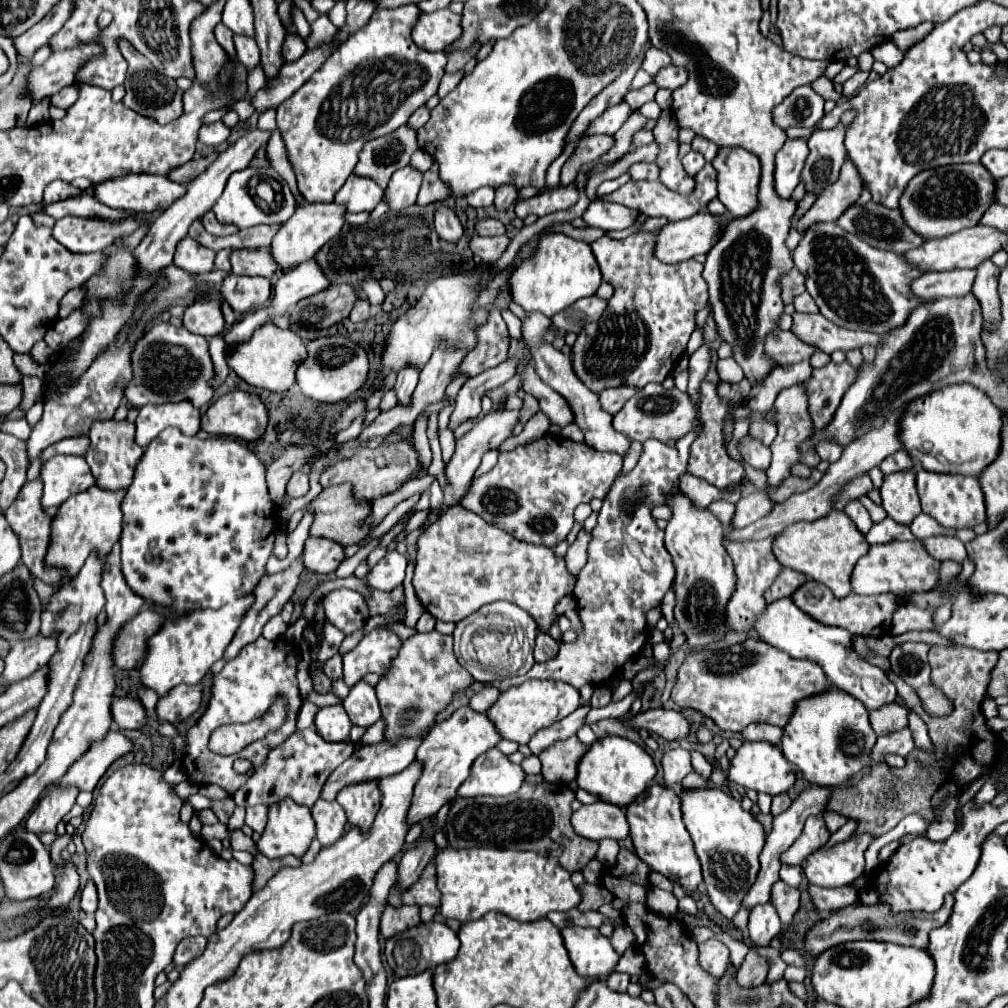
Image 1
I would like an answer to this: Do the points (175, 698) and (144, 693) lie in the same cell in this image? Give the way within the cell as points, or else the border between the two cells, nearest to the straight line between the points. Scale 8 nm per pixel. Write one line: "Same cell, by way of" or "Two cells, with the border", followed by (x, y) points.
Two cells, with the border (154, 717), (156, 713), (156, 703), (158, 703), (158, 699), (160, 699), (160, 697)

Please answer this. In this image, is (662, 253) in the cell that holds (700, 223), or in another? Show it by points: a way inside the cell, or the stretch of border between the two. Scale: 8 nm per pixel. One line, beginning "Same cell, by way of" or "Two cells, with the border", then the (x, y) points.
Same cell, by way of (681, 239)

